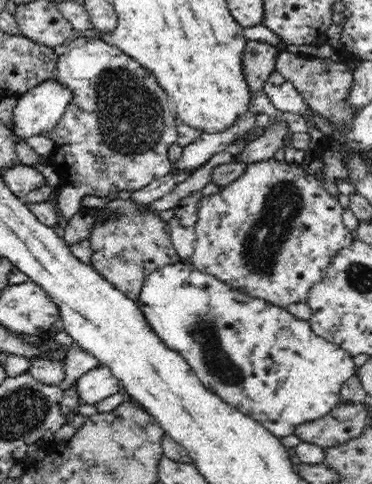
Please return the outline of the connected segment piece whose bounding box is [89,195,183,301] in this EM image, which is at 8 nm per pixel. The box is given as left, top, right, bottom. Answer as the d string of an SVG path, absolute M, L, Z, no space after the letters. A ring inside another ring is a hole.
M116 195L99 210L100 213L110 213L112 218L96 224L90 231L89 241L93 250L90 264L127 298L139 299L146 277L153 270L183 262L172 244L170 223L161 220L159 214L146 205L132 201L127 195Z

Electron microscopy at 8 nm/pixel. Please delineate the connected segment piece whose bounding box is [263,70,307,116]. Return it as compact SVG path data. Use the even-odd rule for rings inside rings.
M274 71L266 80L263 92L270 102L281 112L293 112L300 115L307 114L307 106L295 87L278 71Z

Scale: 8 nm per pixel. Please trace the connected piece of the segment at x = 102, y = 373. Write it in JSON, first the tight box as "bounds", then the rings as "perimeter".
{"bounds":[76,365,120,404],"perimeter":[[[104,365],[86,372],[76,382],[80,404],[96,404],[112,394],[120,392],[120,385],[112,371]]]}

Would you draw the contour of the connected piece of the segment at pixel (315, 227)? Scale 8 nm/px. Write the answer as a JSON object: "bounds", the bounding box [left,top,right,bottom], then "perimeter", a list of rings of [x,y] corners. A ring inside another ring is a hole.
{"bounds":[187,158,354,307],"perimeter":[[[274,158],[250,163],[240,178],[221,186],[217,194],[205,196],[199,207],[195,249],[187,261],[243,294],[279,307],[306,303],[312,286],[327,274],[332,257],[354,240],[342,221],[345,209],[326,192],[323,182],[316,177],[310,179],[309,173],[297,165]]]}

